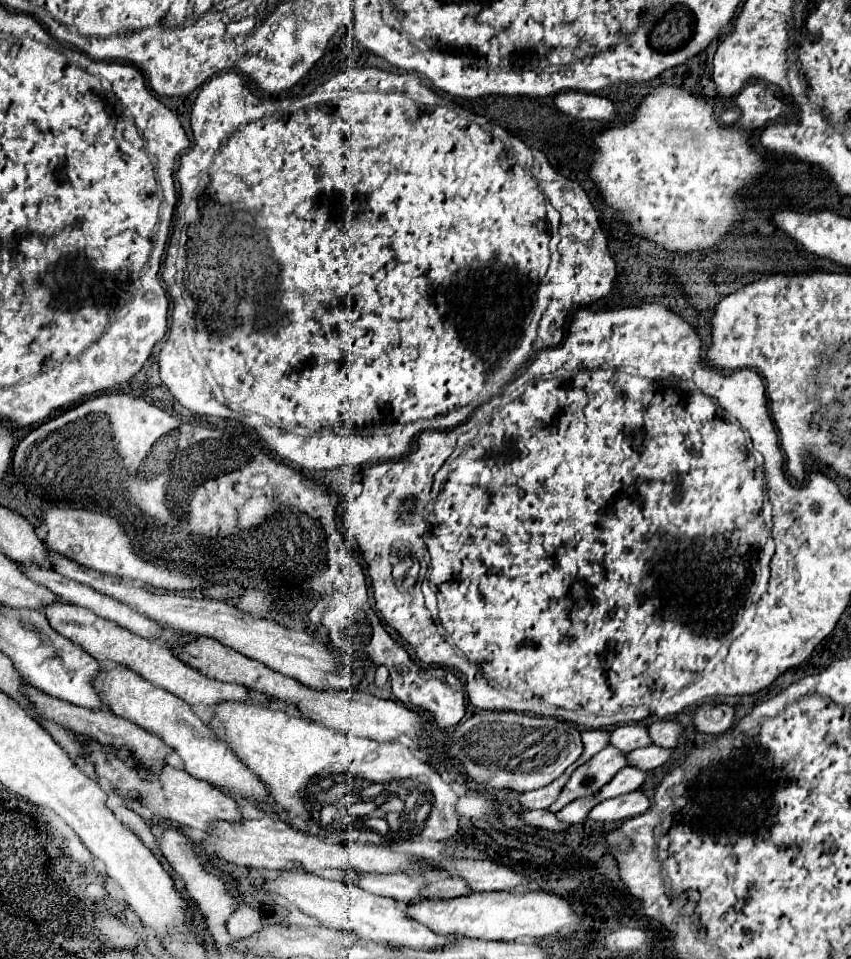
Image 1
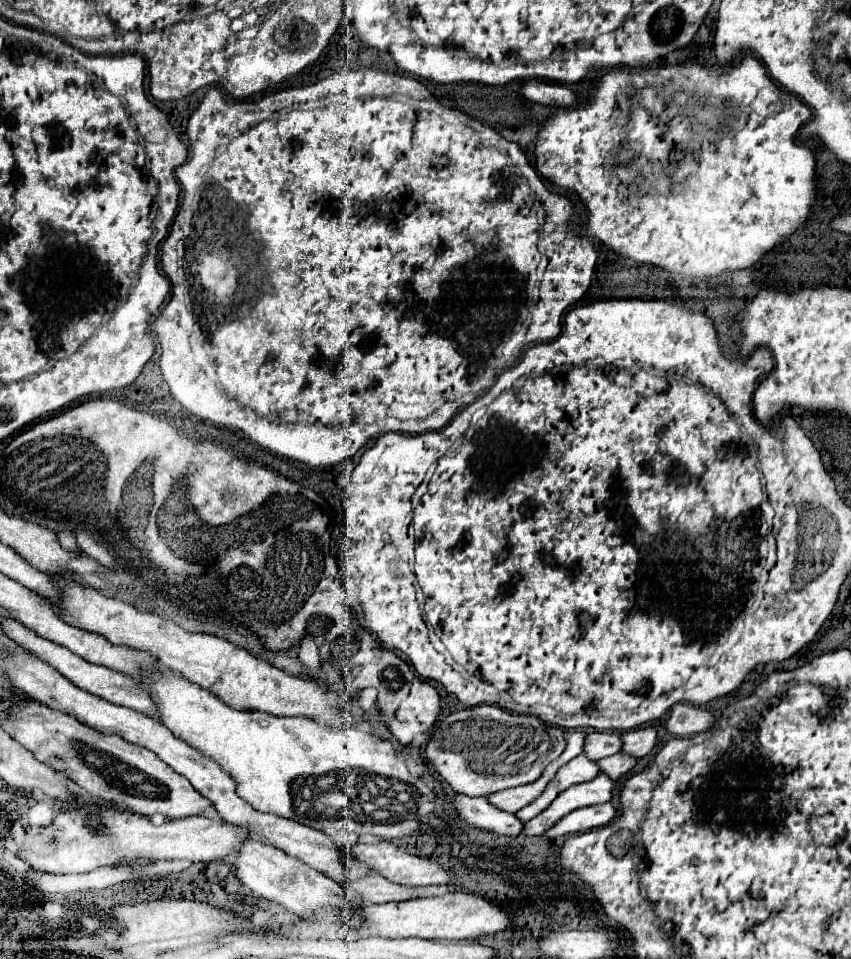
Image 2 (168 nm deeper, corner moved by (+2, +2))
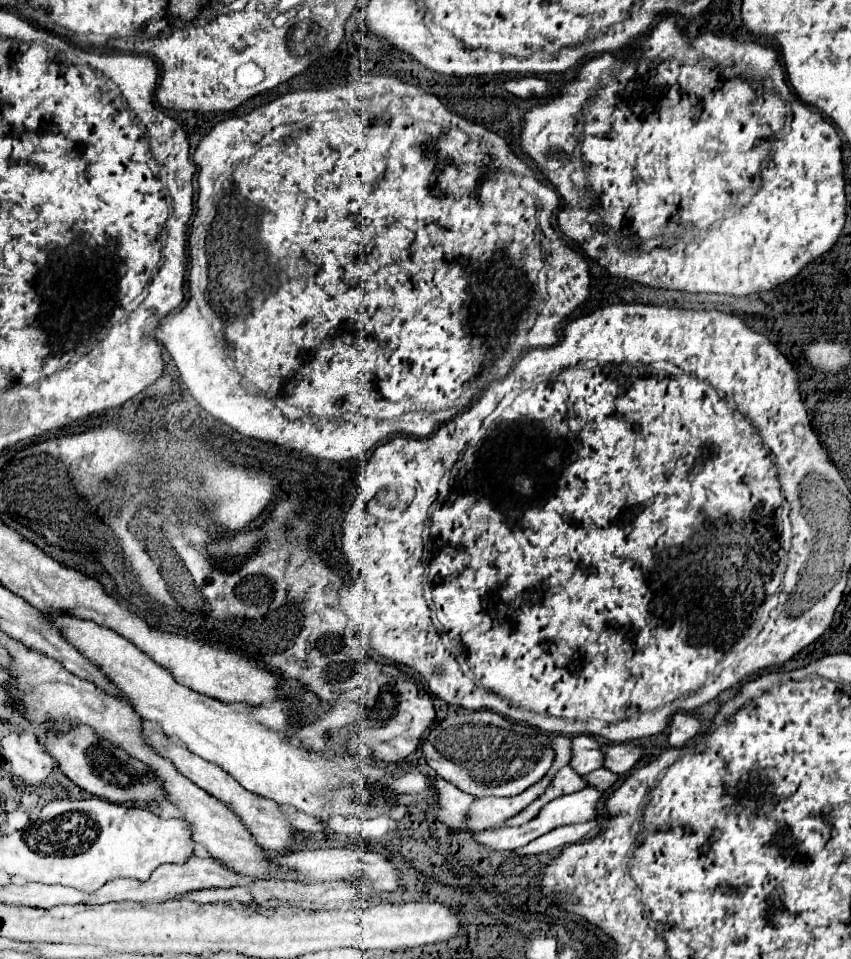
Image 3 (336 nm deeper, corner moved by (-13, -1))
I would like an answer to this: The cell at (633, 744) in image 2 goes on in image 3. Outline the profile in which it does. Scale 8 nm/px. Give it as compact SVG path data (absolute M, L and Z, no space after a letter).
M608 744L604 748L606 754L606 768L610 768L616 774L628 774L638 764L638 760L644 754L642 746L636 744Z

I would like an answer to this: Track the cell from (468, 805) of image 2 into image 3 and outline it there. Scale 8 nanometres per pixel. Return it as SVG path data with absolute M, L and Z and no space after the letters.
M436 776L436 788L438 788L438 808L434 808L432 814L438 820L456 828L468 824L468 808L474 796L458 790L454 784L448 784L440 776Z

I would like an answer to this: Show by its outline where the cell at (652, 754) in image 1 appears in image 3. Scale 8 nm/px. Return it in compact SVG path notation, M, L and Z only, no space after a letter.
M598 768L598 770L590 772L590 774L586 774L584 778L586 778L586 782L588 782L590 786L596 786L598 790L606 792L606 790L610 790L612 784L616 784L622 776L614 776L612 772L608 772L608 768Z

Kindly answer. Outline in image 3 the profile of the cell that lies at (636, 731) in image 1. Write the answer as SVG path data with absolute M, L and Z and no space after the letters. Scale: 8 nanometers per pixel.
M576 736L574 740L574 758L572 758L572 768L578 770L580 774L588 774L596 768L604 766L604 752L602 748L606 744L602 744L600 740L592 738L592 736Z

